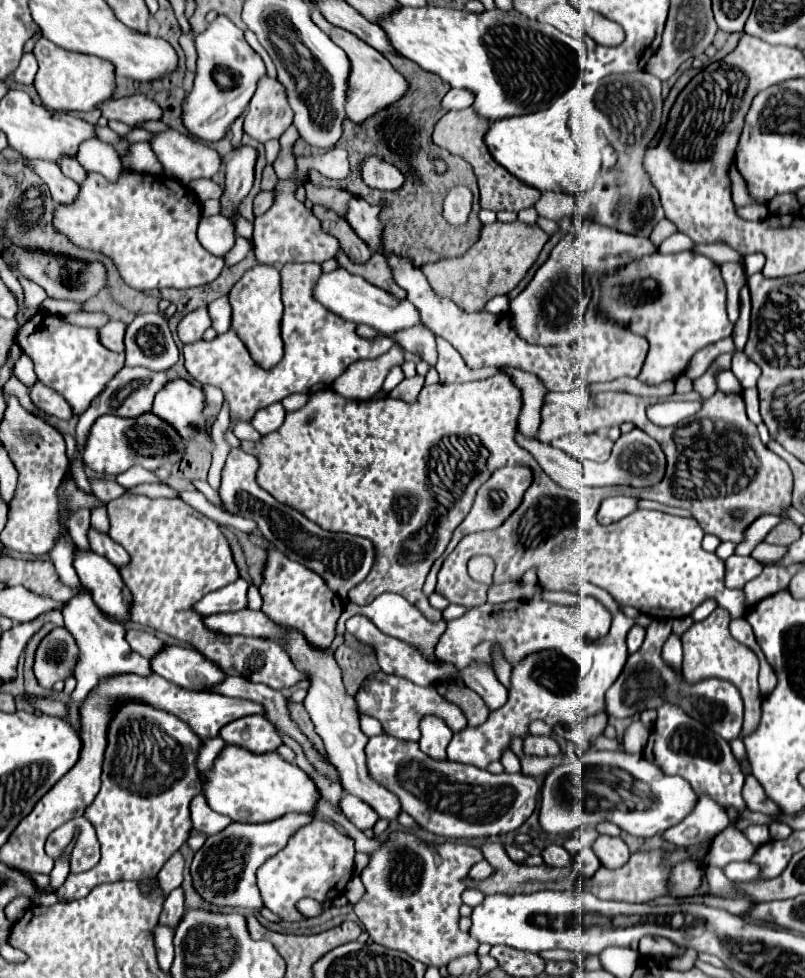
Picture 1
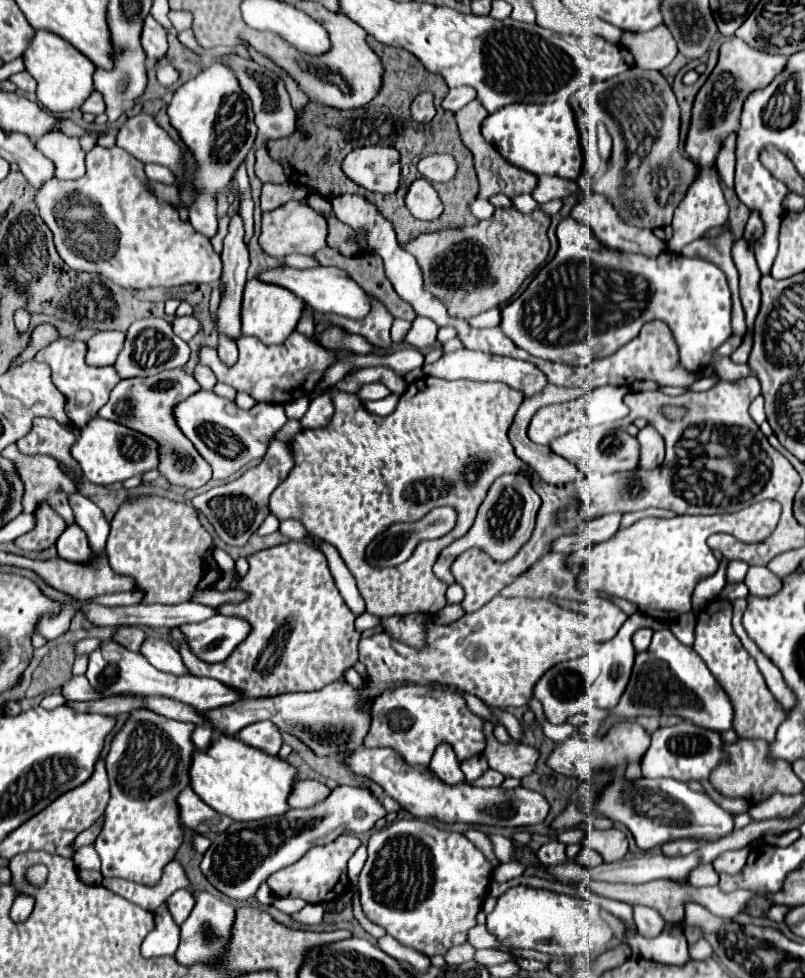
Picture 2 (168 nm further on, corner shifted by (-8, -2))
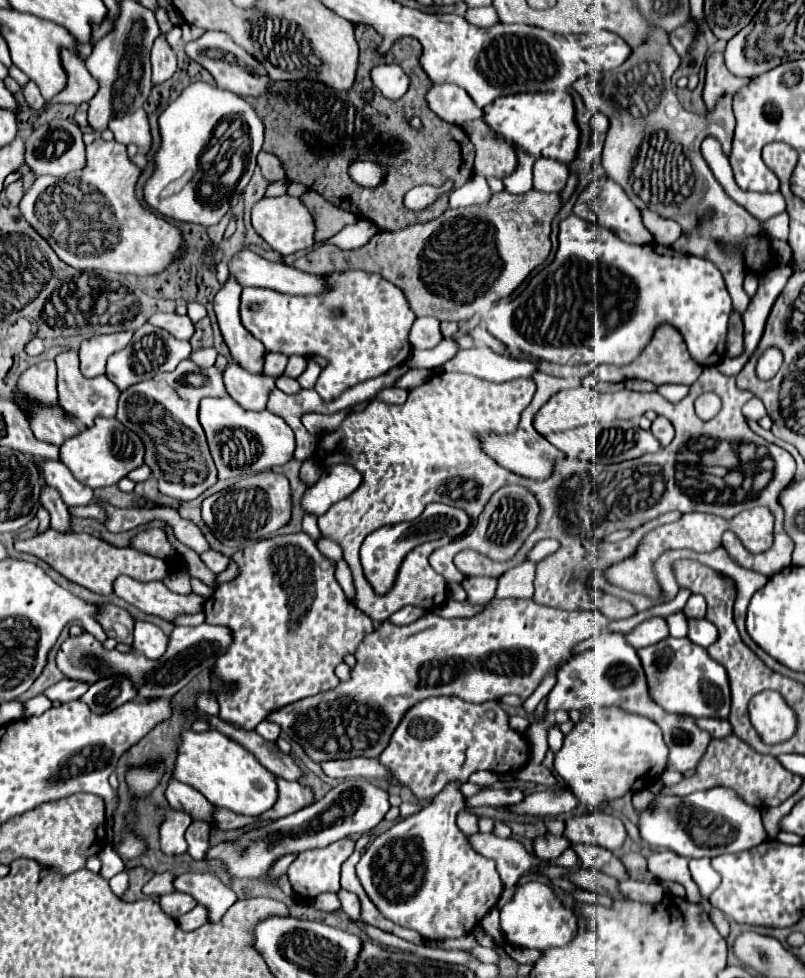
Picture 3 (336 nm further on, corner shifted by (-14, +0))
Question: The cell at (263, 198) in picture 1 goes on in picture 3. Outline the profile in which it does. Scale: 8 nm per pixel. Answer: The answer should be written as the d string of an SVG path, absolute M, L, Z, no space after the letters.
M280 179L268 185L266 197L280 197L280 195L286 195L286 191L288 191L288 179Z

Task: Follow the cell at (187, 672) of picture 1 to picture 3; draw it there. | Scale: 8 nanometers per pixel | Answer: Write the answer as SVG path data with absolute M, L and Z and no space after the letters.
M136 621L132 647L148 659L158 659L168 649L168 637L164 635L164 631L160 627L146 623L146 621Z

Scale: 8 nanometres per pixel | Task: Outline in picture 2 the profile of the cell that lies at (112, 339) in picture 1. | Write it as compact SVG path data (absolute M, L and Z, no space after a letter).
M98 331L86 341L86 363L90 367L106 367L114 365L122 345L124 345L122 331Z

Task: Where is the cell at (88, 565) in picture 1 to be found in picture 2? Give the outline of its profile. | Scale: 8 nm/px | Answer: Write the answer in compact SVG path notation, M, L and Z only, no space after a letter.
M76 523L66 525L66 529L62 531L62 535L56 541L56 549L62 559L76 561L76 563L86 563L92 557L92 549L88 545L88 539Z

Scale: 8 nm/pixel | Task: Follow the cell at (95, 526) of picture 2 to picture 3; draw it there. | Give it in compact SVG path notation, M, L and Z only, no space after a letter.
M42 461L42 473L46 473L46 483L60 493L66 505L86 507L92 503L94 491L76 481L76 477L70 473L70 469L66 469L62 461Z

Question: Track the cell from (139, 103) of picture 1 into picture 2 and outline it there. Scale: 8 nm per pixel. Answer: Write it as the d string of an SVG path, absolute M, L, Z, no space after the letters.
M92 93L88 95L88 99L82 103L82 113L90 113L90 115L100 115L104 113L104 101L100 93Z

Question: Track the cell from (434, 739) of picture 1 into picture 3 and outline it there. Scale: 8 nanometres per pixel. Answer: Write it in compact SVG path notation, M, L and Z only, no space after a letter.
M460 781L446 783L446 787L432 799L428 807L424 807L416 815L398 819L388 831L380 833L362 853L362 859L356 865L362 887L372 903L378 907L378 911L396 925L420 933L426 941L456 939L472 933L482 917L498 903L504 891L494 861L476 853L470 847L468 837L456 825L456 813L464 809L464 797L460 793L460 787Z

